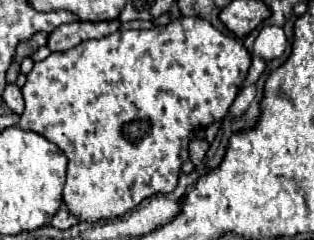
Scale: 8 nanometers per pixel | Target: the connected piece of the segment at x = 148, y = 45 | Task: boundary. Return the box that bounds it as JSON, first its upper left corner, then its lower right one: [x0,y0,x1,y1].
[19,17,251,223]

